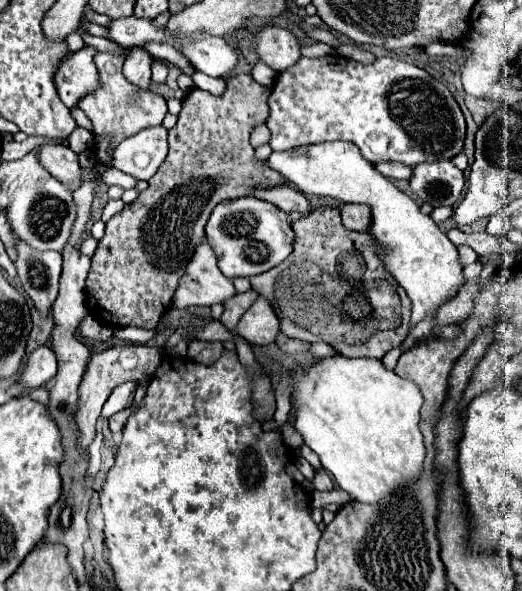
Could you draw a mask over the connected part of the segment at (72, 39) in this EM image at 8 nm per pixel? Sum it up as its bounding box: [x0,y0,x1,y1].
[66,26,86,52]

